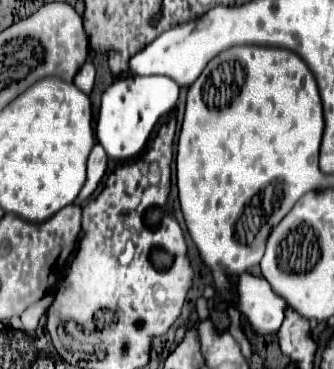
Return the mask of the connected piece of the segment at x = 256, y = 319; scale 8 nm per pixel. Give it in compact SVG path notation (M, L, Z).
M242 273L236 281L236 309L246 317L254 333L270 335L282 325L286 301L278 297L264 277Z

